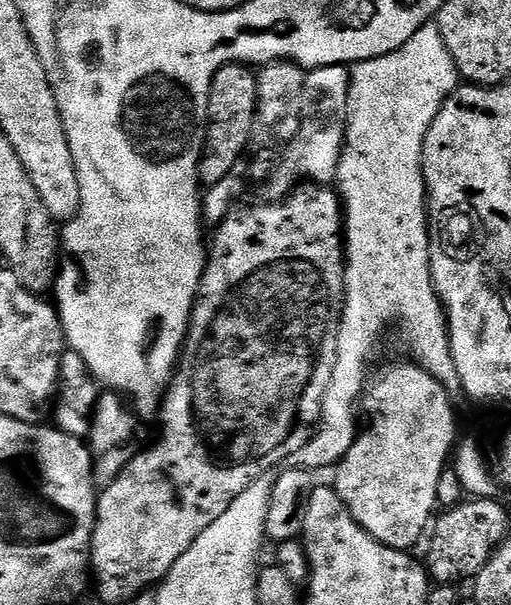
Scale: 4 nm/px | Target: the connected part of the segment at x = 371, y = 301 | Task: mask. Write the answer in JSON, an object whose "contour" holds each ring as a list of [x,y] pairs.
{"contour":[[[432,22],[421,26],[421,30],[417,30],[417,34],[413,34],[413,38],[409,38],[409,42],[405,42],[405,46],[401,46],[397,50],[393,50],[393,54],[385,54],[381,58],[373,58],[372,60],[366,60],[360,64],[354,65],[351,68],[351,89],[349,90],[349,102],[347,103],[347,142],[343,146],[343,157],[339,163],[339,179],[338,183],[343,184],[341,187],[341,199],[343,201],[343,206],[345,209],[345,275],[343,277],[343,286],[345,289],[345,303],[343,306],[343,319],[339,322],[339,345],[337,346],[337,362],[335,363],[335,369],[333,370],[333,378],[329,382],[329,386],[325,390],[325,398],[323,399],[323,415],[321,417],[321,423],[318,425],[317,431],[312,435],[311,441],[293,457],[293,464],[296,468],[306,468],[308,470],[316,470],[315,468],[327,468],[327,470],[334,469],[335,465],[339,463],[340,460],[345,458],[345,454],[355,445],[355,438],[357,435],[357,427],[355,428],[355,408],[357,412],[357,405],[360,403],[361,397],[365,392],[365,385],[368,383],[367,380],[367,363],[371,360],[371,355],[375,352],[375,347],[379,344],[379,339],[383,336],[383,331],[386,330],[390,324],[396,324],[399,327],[399,336],[403,339],[403,344],[405,347],[411,351],[410,359],[414,363],[418,364],[420,368],[425,369],[425,371],[430,374],[433,378],[437,378],[448,390],[455,390],[455,387],[459,388],[461,384],[461,379],[459,376],[458,370],[455,368],[454,358],[451,356],[451,342],[447,334],[447,314],[443,307],[442,301],[439,300],[439,294],[435,290],[435,284],[431,280],[431,229],[429,227],[429,217],[427,214],[427,184],[423,181],[423,143],[425,142],[425,134],[429,134],[429,126],[433,126],[433,118],[437,118],[437,114],[441,110],[441,106],[444,104],[448,98],[453,95],[455,89],[460,87],[461,77],[459,72],[455,69],[455,63],[453,58],[449,54],[449,50],[445,46],[445,38],[441,38],[441,30],[439,29],[438,23]]]}

